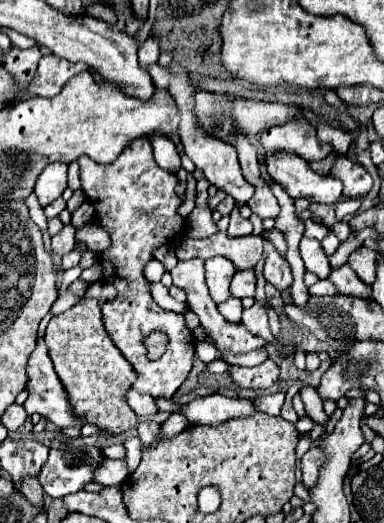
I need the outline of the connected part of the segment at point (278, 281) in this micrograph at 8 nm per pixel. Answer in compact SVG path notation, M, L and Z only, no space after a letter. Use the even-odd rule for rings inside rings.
M264 238L264 254L266 254L264 278L268 282L272 282L278 292L282 292L284 288L288 288L292 284L290 266L288 266L286 258L280 256L280 252L274 248L274 244L268 238Z

